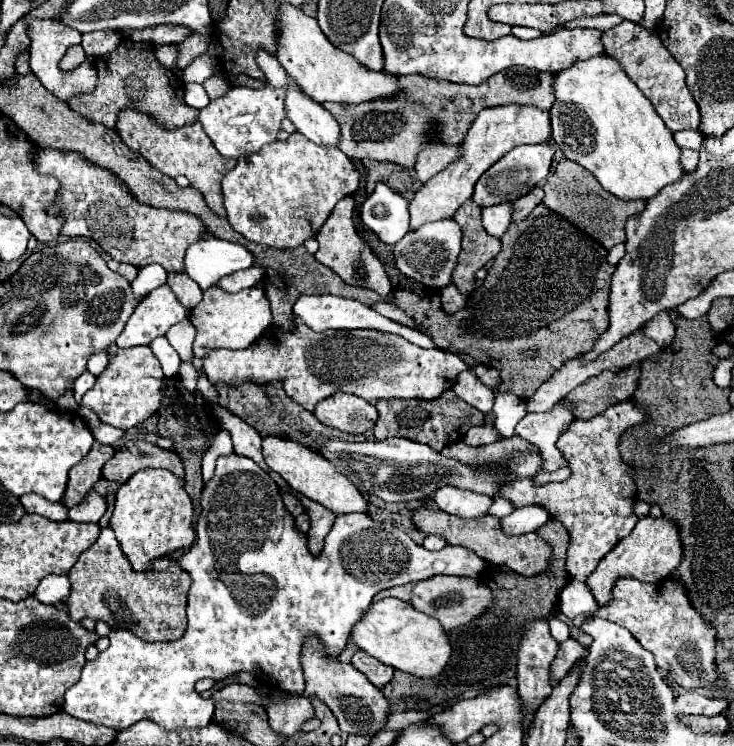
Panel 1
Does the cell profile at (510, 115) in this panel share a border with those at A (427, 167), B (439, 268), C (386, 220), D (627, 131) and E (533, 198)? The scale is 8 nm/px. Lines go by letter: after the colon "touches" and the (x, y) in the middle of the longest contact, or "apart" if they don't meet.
A: touches (446, 166)
B: touches (431, 221)
C: touches (409, 214)
D: touches (550, 125)
E: apart

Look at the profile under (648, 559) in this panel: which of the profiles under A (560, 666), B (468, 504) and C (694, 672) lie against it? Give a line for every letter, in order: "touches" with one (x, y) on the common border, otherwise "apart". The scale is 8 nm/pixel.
A: apart
B: apart
C: touches (634, 577)

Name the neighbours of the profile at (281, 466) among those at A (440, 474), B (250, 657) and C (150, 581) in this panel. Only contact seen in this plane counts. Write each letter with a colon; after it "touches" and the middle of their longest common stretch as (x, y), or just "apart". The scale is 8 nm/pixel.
A: touches (338, 471)
B: touches (353, 512)
C: apart

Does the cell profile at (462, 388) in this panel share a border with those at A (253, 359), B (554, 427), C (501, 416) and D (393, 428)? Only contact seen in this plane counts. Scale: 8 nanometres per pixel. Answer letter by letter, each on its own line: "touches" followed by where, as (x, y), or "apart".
A: touches (457, 377)
B: apart
C: touches (493, 402)
D: touches (467, 403)

